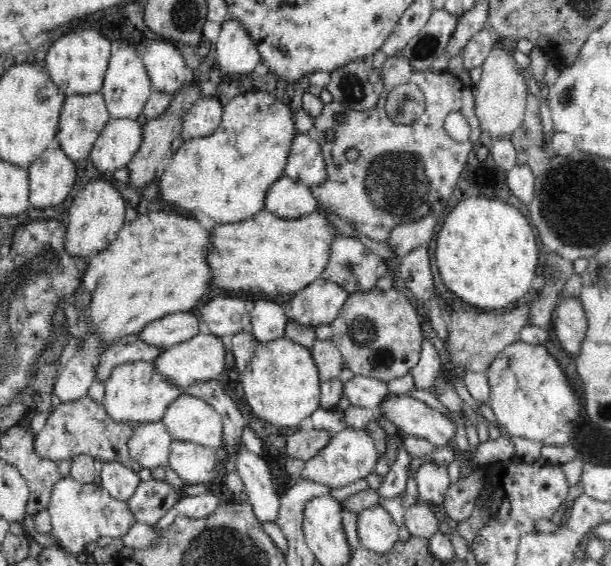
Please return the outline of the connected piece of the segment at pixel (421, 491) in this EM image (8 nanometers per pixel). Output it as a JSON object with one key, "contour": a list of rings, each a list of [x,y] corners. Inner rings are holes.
{"contour":[[[427,461],[419,467],[415,472],[415,478],[418,487],[418,499],[421,503],[428,506],[429,503],[433,505],[443,505],[443,499],[445,499],[447,489],[449,489],[449,474],[447,471],[448,465],[437,465],[435,461]]]}

